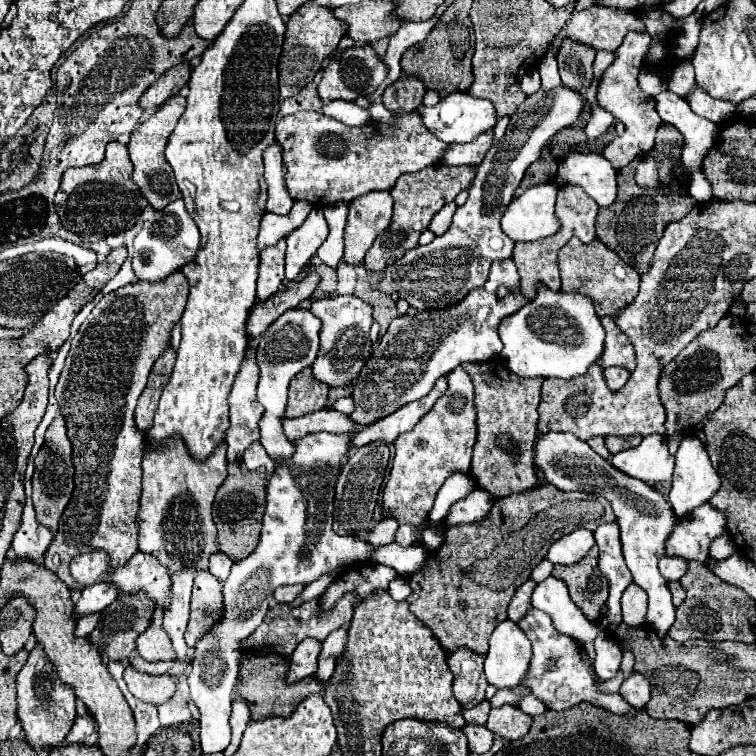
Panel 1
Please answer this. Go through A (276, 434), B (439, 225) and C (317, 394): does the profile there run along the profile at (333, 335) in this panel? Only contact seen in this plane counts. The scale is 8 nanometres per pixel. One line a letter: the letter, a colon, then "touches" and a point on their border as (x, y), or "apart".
A: touches (318, 334)
B: apart
C: touches (317, 378)

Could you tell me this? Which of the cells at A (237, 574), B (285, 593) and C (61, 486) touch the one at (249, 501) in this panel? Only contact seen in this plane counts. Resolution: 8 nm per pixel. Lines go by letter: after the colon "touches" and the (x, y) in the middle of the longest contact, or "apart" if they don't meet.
A: touches (261, 527)
B: apart
C: apart

